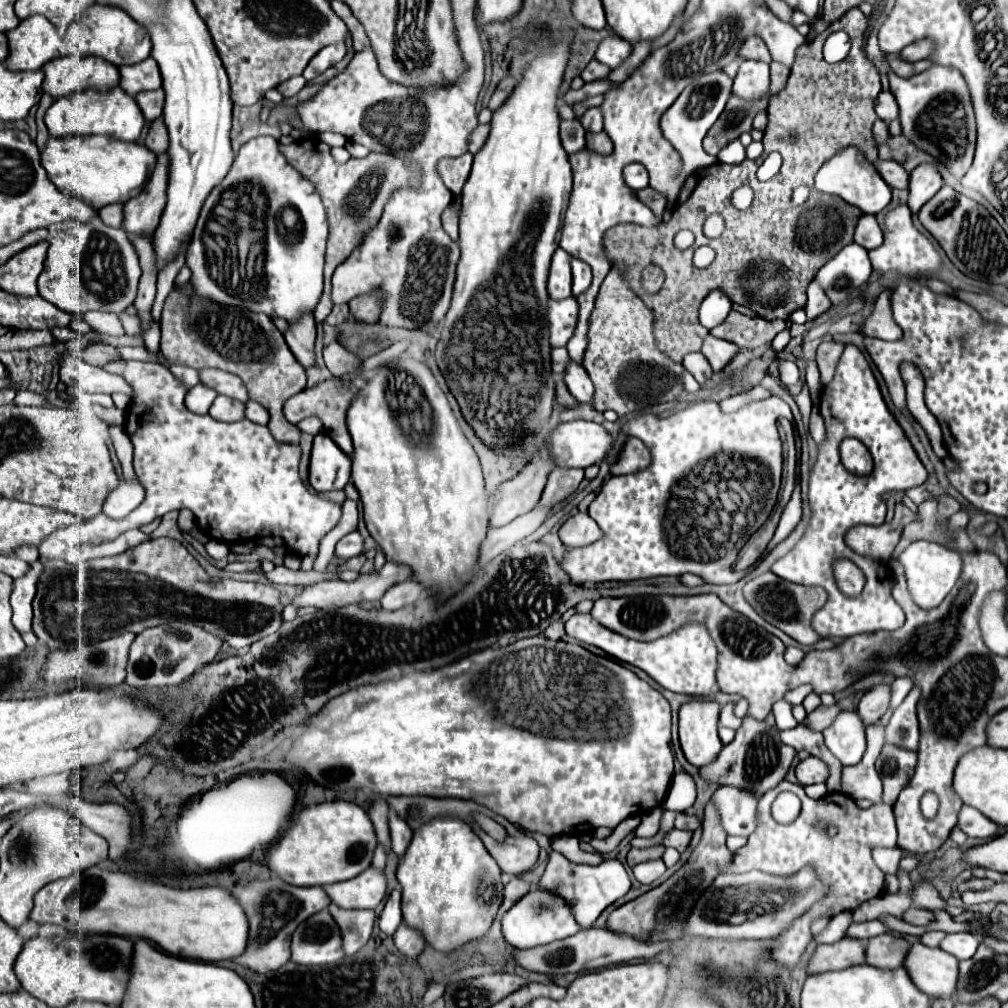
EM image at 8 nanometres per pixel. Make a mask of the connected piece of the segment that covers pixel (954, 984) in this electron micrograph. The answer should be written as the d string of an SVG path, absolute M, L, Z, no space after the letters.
M916 939L904 967L914 983L918 983L918 989L930 995L932 1001L942 997L954 999L958 989L958 959L954 955L926 947Z

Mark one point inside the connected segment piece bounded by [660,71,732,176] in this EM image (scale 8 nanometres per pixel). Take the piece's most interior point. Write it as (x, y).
(686, 123)

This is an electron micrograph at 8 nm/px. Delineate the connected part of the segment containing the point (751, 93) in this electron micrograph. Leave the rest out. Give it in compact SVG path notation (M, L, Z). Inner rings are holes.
M744 61L734 79L734 95L756 103L770 93L770 67L762 61Z

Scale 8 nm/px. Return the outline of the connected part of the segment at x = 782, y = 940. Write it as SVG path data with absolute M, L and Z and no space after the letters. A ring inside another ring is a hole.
M782 781L778 787L770 789L758 803L758 827L756 831L748 837L748 843L738 849L724 867L724 873L744 873L744 871L764 871L772 873L776 877L790 877L796 875L804 867L812 867L816 871L816 877L820 883L826 887L826 897L824 901L814 903L804 915L794 919L794 923L784 929L776 939L772 939L772 961L786 967L792 971L810 939L810 921L818 915L836 915L840 911L850 911L856 909L860 903L870 901L878 895L884 893L884 873L876 867L872 859L874 847L896 847L896 825L894 825L894 813L890 805L872 805L868 809L860 809L854 799L842 795L842 793L828 793L824 799L810 799L802 785ZM782 791L792 791L800 797L802 801L802 811L796 821L782 825L770 819L770 805L776 799L778 793ZM824 827L838 827L838 833L830 837Z

